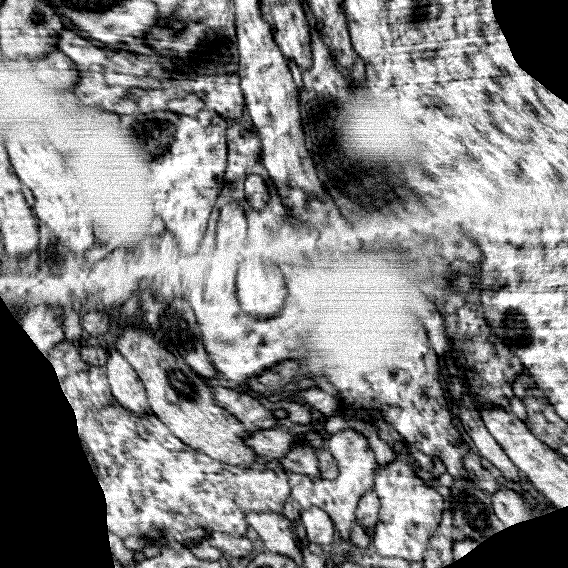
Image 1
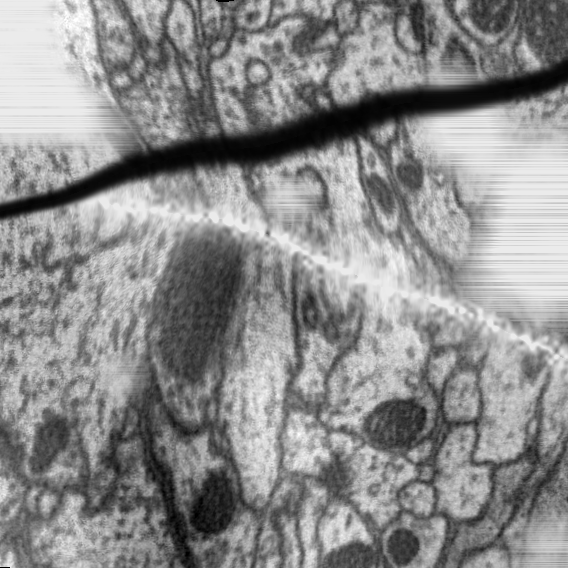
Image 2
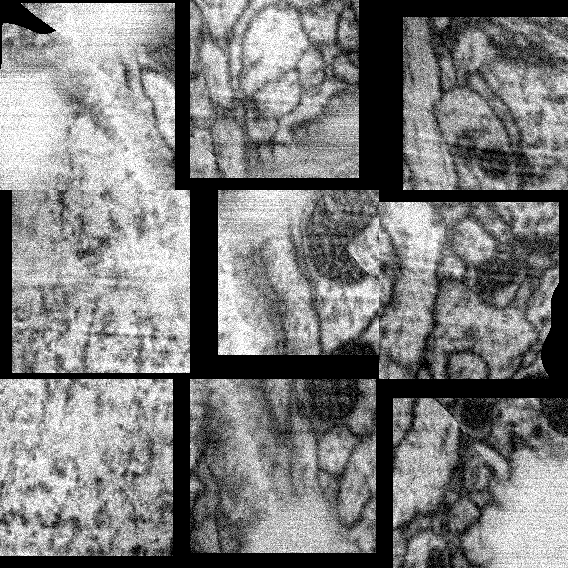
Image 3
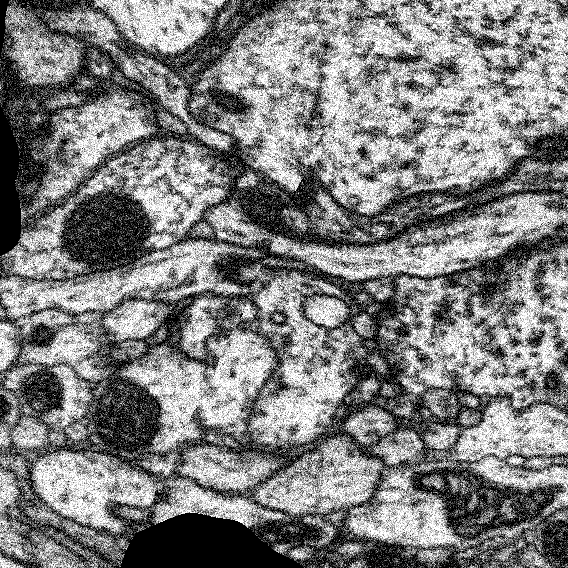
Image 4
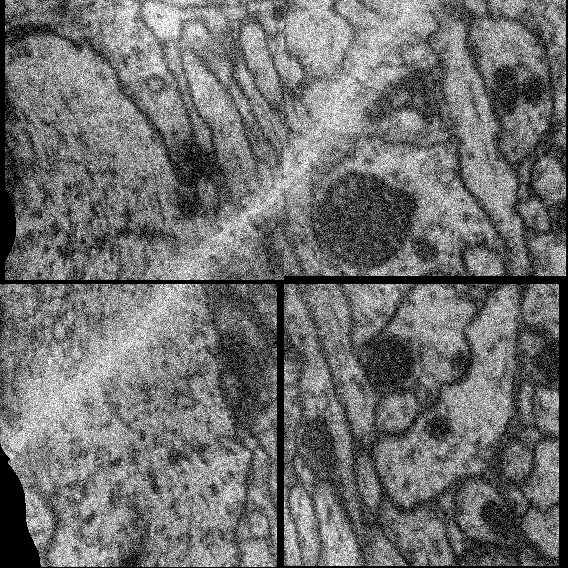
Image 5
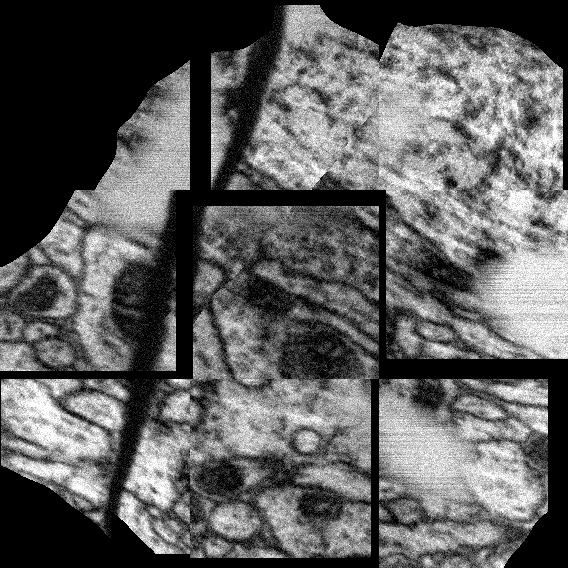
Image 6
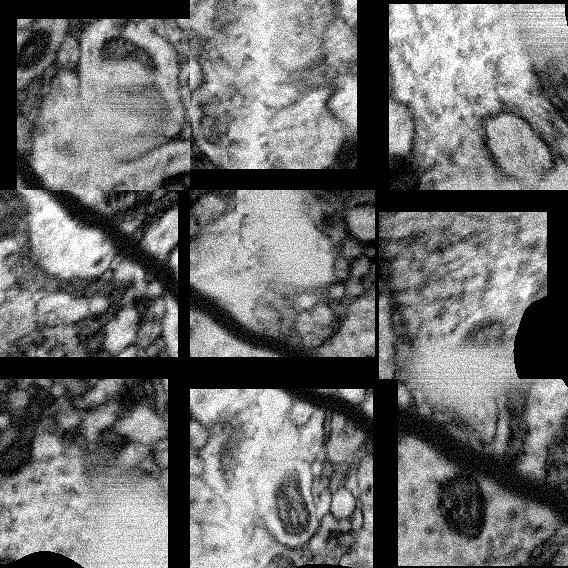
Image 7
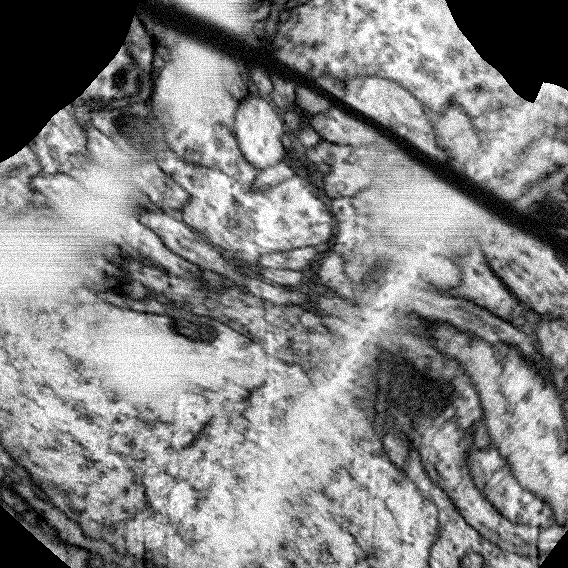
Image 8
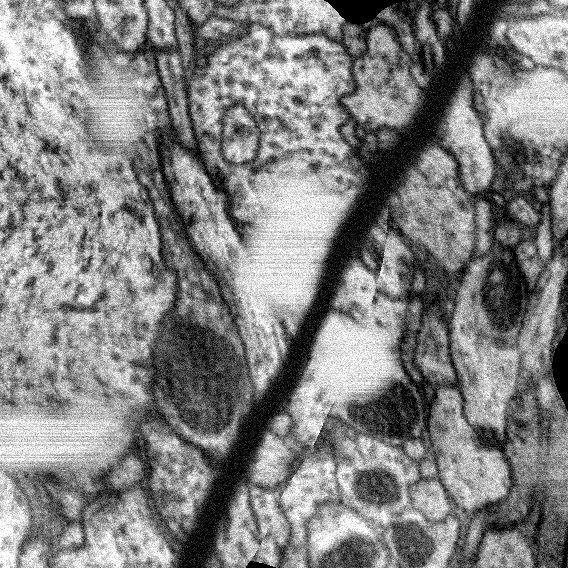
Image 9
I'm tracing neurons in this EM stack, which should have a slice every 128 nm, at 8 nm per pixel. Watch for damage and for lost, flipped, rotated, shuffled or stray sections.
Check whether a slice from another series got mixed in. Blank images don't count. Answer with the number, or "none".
7

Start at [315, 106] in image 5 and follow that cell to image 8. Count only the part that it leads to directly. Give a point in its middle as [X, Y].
[259, 130]

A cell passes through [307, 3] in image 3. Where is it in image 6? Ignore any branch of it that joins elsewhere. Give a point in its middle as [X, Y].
[458, 512]

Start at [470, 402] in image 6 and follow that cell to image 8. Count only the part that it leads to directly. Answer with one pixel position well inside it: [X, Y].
[149, 177]

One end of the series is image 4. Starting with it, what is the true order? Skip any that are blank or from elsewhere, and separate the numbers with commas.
4, 9, 2, 1, 8, 6, 5, 3

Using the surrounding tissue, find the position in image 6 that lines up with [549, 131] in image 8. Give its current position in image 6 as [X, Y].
[160, 505]

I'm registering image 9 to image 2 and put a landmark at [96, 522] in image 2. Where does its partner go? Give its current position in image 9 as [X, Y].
[121, 562]

